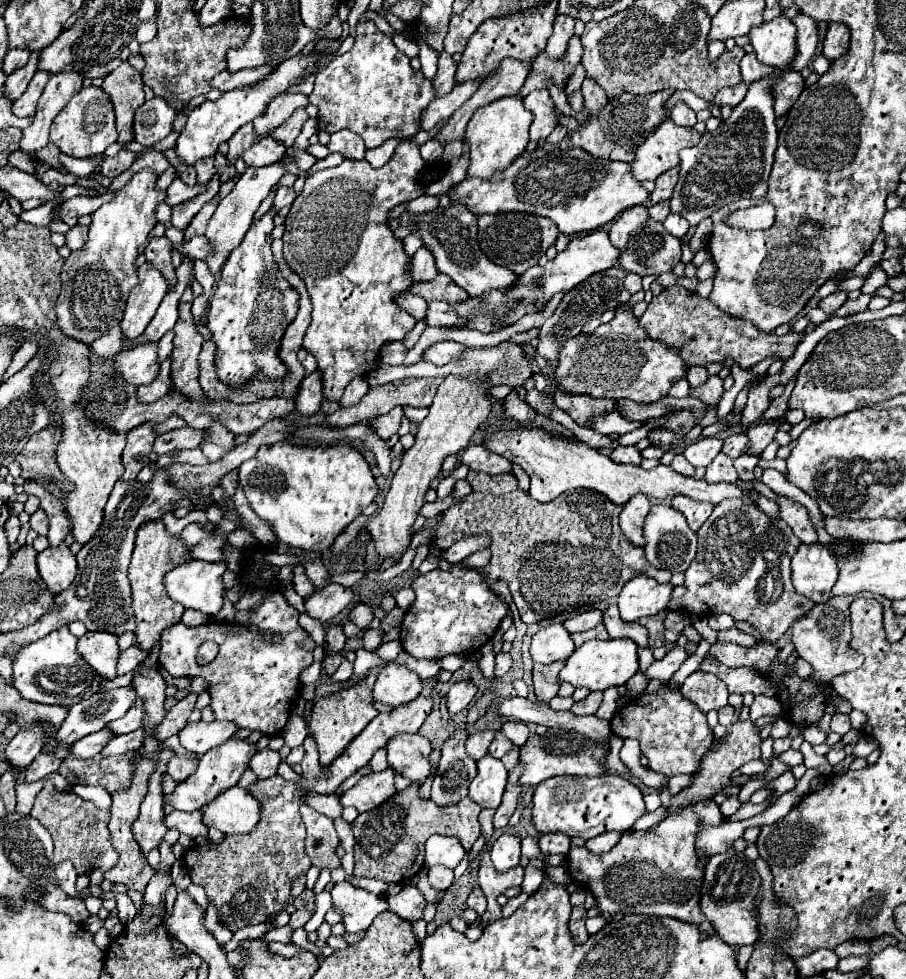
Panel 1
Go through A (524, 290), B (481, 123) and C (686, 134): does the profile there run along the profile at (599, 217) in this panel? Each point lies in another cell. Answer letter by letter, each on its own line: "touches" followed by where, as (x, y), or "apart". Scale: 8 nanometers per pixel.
A: touches (586, 232)
B: touches (497, 170)
C: touches (633, 176)

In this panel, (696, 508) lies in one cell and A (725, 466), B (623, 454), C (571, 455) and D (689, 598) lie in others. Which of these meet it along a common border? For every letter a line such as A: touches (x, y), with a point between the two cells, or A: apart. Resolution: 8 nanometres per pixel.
A: apart
B: apart
C: touches (694, 499)
D: touches (706, 519)

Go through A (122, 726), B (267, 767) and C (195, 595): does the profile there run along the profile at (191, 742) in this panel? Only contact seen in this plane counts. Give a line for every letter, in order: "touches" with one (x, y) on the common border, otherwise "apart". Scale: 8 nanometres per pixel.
A: apart
B: apart
C: apart

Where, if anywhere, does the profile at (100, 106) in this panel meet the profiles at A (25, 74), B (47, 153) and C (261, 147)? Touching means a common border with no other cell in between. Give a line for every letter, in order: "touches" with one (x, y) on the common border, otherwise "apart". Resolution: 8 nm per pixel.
A: apart
B: touches (56, 146)
C: apart

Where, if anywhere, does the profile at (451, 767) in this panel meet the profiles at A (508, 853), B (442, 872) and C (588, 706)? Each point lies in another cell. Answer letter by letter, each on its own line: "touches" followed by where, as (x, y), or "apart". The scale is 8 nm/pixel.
A: apart
B: apart
C: apart

